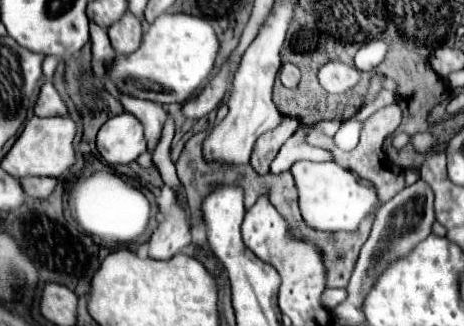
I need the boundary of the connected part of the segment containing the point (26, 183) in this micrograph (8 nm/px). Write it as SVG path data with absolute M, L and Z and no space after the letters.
M20 178L20 186L26 196L48 198L56 186L56 178Z

